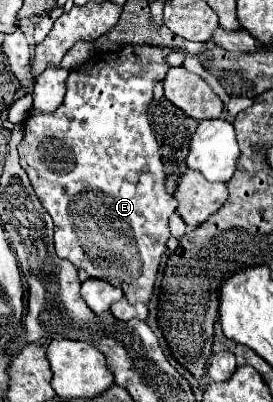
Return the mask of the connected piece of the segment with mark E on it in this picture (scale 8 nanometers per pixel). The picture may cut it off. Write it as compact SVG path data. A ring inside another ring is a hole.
M186 41L180 47L158 47L158 45L152 45L152 43L142 43L142 45L128 45L128 47L124 47L120 51L112 51L112 53L92 55L86 63L82 63L80 67L76 67L76 69L70 71L70 75L66 79L64 101L62 101L62 105L56 111L42 113L42 111L30 109L28 117L22 123L24 137L22 137L20 145L18 145L20 165L28 173L28 179L32 183L32 189L34 189L38 201L50 213L50 217L54 221L54 247L56 247L56 255L60 259L68 259L74 267L84 269L90 277L108 281L110 285L122 289L124 291L124 297L128 301L132 301L132 303L136 303L136 301L148 303L150 297L152 297L154 281L156 281L156 273L158 273L158 265L160 265L160 259L162 259L162 255L166 251L166 241L170 237L168 217L176 211L176 199L166 191L166 173L164 173L164 165L162 165L162 159L160 159L162 155L160 155L158 143L154 139L152 127L148 123L148 105L152 101L152 91L154 91L154 85L164 79L168 67L170 67L166 63L166 57L170 53L174 53L174 51L178 51L178 53L198 53L202 47L214 47L214 45L216 43L212 43L212 41L208 41L208 43L190 43L190 41Z

